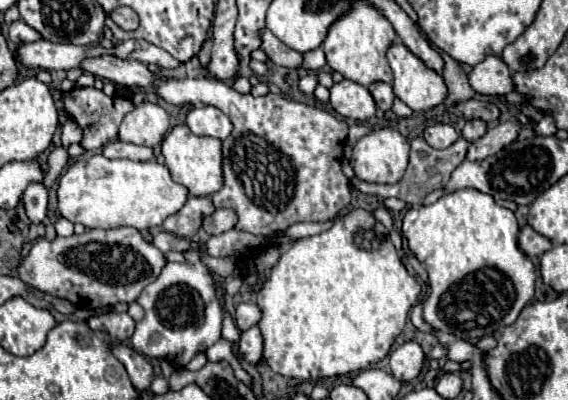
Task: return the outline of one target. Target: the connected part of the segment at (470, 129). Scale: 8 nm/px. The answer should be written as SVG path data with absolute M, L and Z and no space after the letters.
M471 119L471 121L465 123L465 127L463 127L461 133L463 133L465 139L475 141L475 139L479 139L481 135L485 135L485 131L487 131L487 123L485 123L483 119Z

